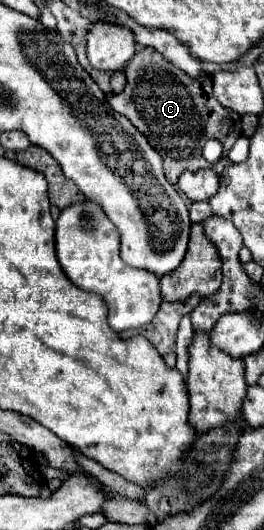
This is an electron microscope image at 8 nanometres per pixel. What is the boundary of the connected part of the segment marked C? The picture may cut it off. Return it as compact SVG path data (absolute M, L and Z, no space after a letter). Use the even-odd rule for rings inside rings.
M146 47L144 51L136 53L134 59L128 63L128 69L126 69L126 77L128 77L128 85L122 93L110 93L106 99L108 103L112 105L114 111L126 115L132 125L142 133L146 135L146 139L150 141L150 145L162 155L164 159L164 173L166 173L166 179L170 183L176 183L178 181L178 175L182 171L198 171L198 169L208 169L210 163L202 157L202 145L208 141L208 139L218 139L222 145L224 145L224 155L232 149L236 137L242 135L242 129L240 129L240 115L236 111L228 111L220 105L220 117L212 117L212 109L208 109L208 91L204 87L204 81L208 79L206 75L200 75L198 79L190 77L188 73L184 73L182 69L176 69L172 63L168 63L158 51ZM190 141L196 143L196 147L190 151Z

